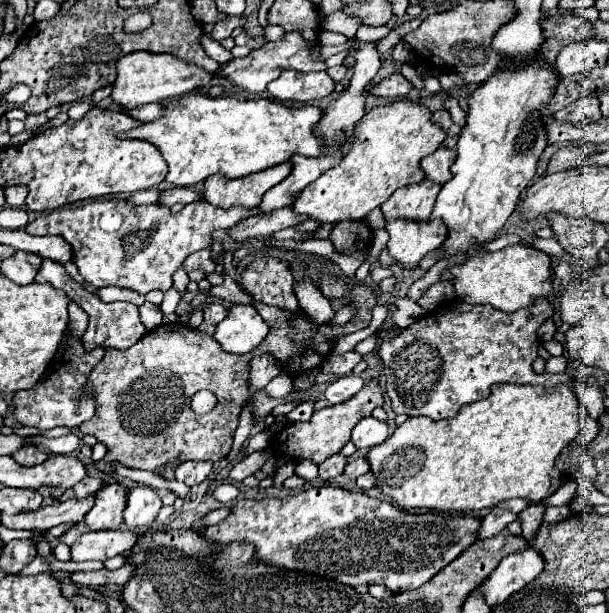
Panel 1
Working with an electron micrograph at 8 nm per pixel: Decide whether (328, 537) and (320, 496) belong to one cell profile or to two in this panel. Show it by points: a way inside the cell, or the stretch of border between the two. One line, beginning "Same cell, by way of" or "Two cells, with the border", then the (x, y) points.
Same cell, by way of (322, 517)

